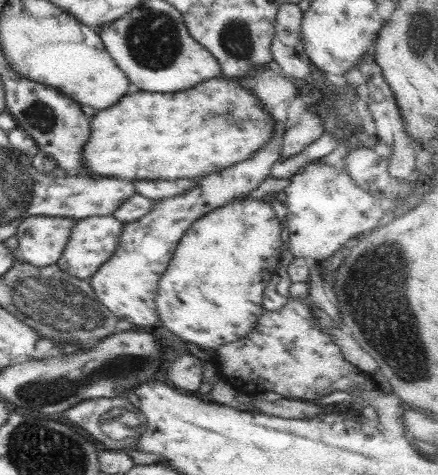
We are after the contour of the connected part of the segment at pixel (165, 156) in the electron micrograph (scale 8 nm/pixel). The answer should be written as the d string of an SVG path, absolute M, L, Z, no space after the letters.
M222 76L199 83L199 87L193 87L189 91L127 93L115 107L96 110L95 116L90 119L91 135L82 146L83 167L92 175L132 182L139 179L201 178L245 161L259 152L259 148L266 145L275 129L273 122L275 121L251 93L251 89Z

